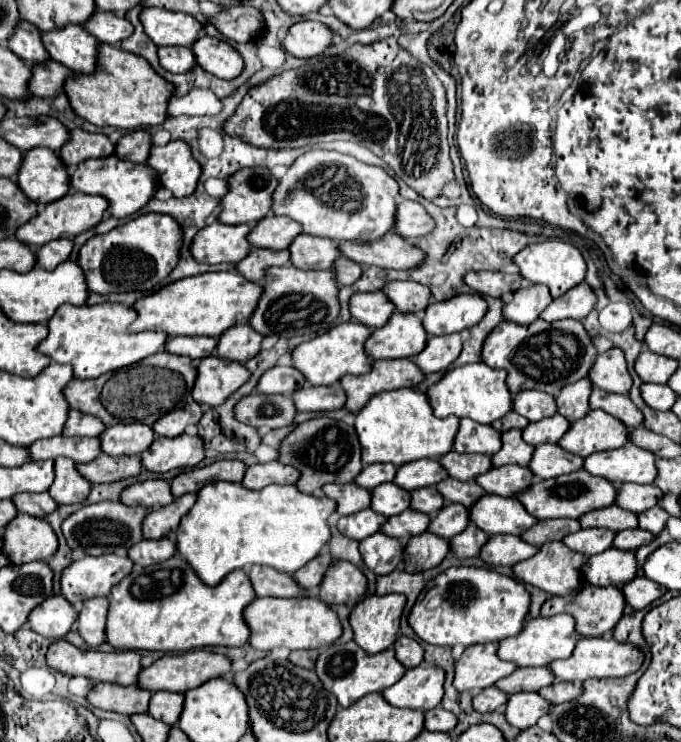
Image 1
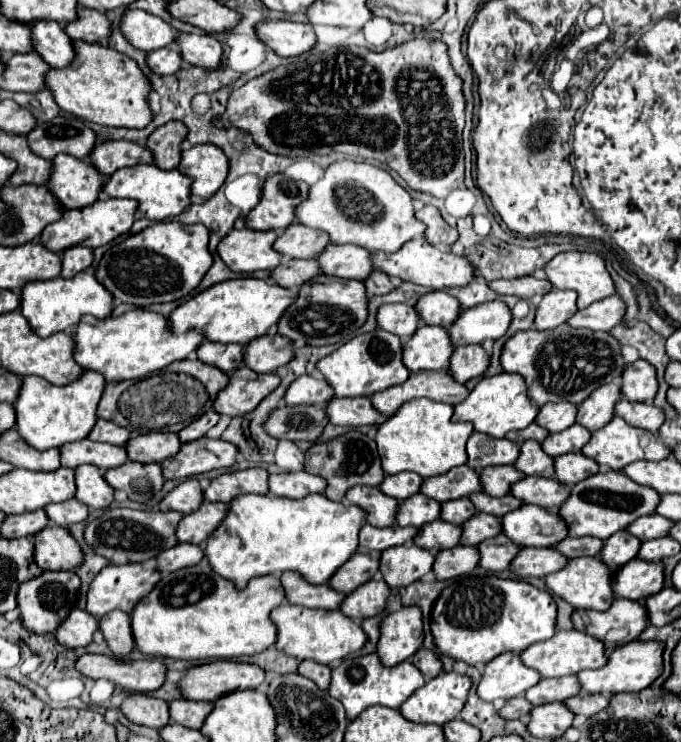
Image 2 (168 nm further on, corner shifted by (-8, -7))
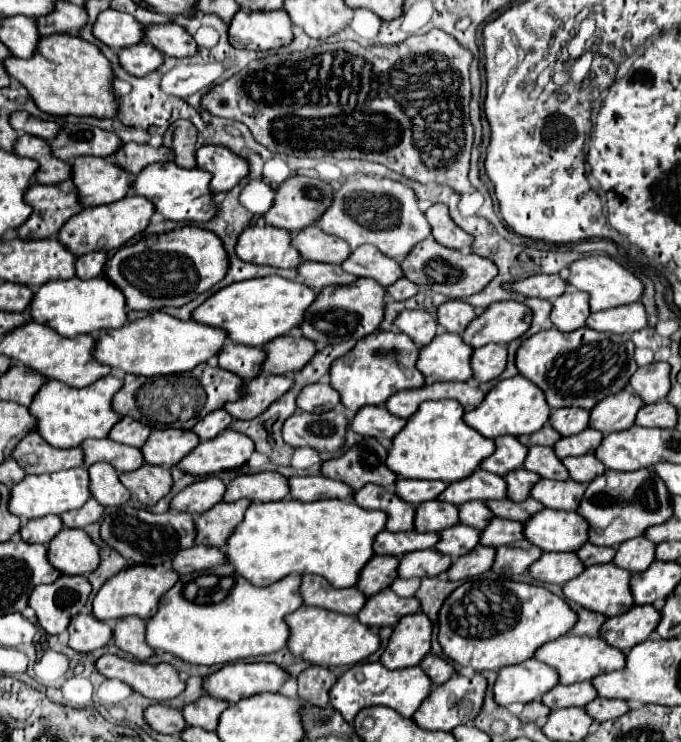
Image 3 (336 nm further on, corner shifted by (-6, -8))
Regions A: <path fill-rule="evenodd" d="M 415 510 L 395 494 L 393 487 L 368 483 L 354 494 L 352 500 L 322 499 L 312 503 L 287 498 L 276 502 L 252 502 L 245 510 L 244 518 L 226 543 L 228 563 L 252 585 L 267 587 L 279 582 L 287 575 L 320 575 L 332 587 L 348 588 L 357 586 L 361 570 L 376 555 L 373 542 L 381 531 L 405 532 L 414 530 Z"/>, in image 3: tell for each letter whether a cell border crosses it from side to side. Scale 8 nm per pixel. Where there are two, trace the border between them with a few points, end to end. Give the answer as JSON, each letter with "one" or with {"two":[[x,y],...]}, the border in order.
{"A":{"two":[[353,499],[365,509],[380,509],[387,516],[385,529]]}}

